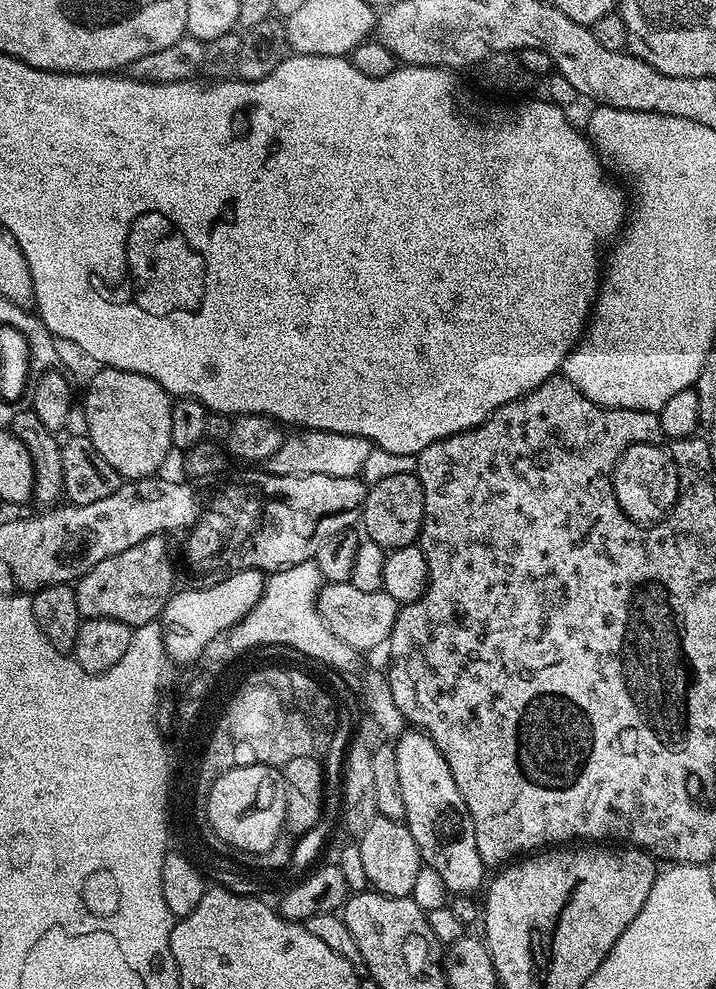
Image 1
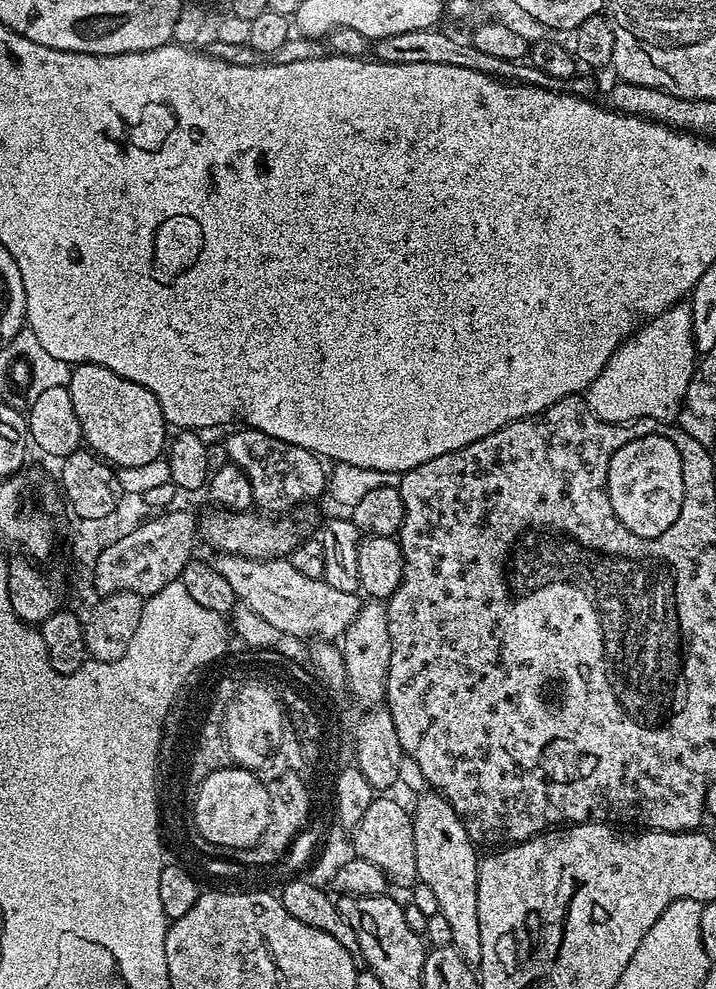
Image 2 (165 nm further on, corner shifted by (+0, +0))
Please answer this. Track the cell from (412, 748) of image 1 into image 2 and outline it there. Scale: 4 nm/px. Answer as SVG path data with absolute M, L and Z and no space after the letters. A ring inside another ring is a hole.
M435 790L419 797L411 809L414 826L414 854L418 858L419 883L430 886L438 901L438 912L450 925L451 947L457 948L466 963L476 966L482 958L482 930L478 930L478 852L466 834L460 815Z

